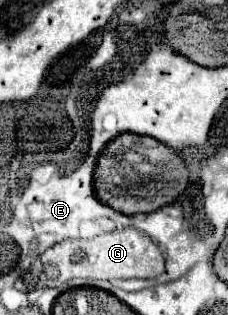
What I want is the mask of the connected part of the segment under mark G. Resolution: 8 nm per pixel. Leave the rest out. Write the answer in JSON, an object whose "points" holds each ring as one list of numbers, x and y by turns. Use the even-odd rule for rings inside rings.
{"points":[[122,229,114,233,104,233,92,239,68,239,58,243,56,247,48,249,38,257,30,257,28,254,24,259,32,271,35,287,56,287,68,279,74,277,88,277,88,279,156,279,164,273,164,255,156,247,156,243,138,233,136,229]]}

